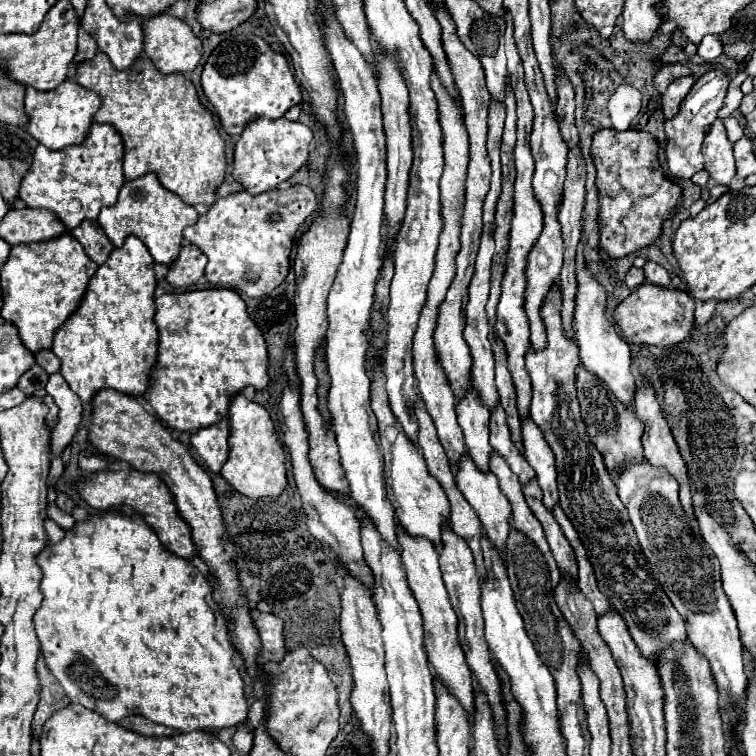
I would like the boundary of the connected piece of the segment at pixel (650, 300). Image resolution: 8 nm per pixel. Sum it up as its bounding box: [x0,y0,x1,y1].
[614,284,694,346]

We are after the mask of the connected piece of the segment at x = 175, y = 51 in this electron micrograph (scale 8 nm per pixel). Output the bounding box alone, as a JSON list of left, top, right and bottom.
[142,12,202,74]

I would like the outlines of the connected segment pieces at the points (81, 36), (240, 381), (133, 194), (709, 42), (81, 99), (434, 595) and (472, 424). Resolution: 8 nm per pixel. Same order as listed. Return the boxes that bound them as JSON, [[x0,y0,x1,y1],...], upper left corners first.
[[72,28,98,64],[144,288,268,432],[98,174,198,264],[698,36,722,62],[26,80,100,150],[398,534,474,716],[456,390,492,472]]

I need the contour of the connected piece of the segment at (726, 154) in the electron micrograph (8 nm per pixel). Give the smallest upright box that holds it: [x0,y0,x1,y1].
[702,118,736,186]

